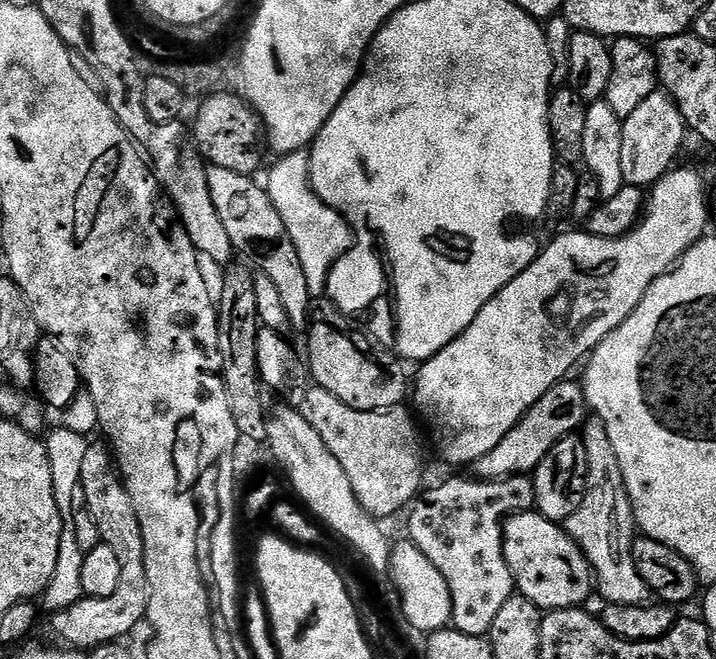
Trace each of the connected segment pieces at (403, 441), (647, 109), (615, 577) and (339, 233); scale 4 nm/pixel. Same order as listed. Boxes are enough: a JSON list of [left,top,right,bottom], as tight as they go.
[[302,386,424,522],[622,90,686,190],[566,418,650,606],[266,152,354,298]]

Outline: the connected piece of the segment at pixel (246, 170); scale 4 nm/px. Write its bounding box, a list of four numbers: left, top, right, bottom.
[190,91,269,177]

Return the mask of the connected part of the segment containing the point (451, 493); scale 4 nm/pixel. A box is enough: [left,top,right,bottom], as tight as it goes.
[407,475,536,637]

